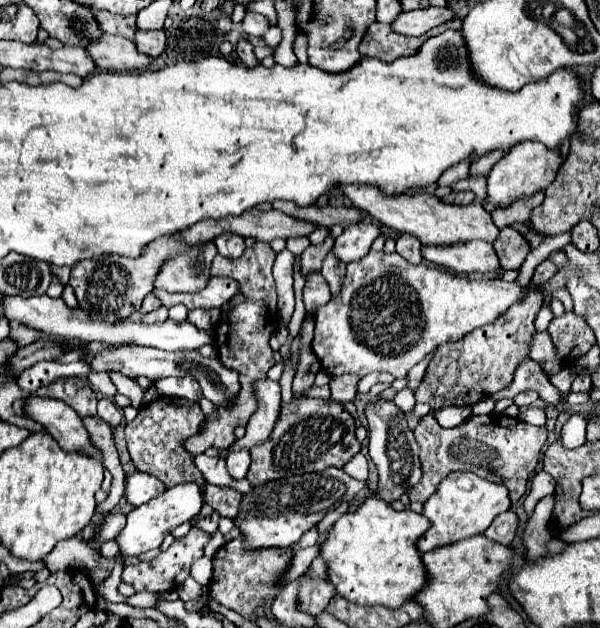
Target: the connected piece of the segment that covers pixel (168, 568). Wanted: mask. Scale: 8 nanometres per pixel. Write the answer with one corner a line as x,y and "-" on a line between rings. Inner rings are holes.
192,527
190,533
186,537
176,539
166,551
162,551
156,559
148,561
148,563
140,563
140,565
130,565
124,567
124,581
130,583
138,593
140,591
150,591
150,593
164,593
164,591
172,591
178,585
184,583
184,579
190,575
192,563
196,559
200,559
204,555
204,545
210,541
210,533
204,533
198,527

